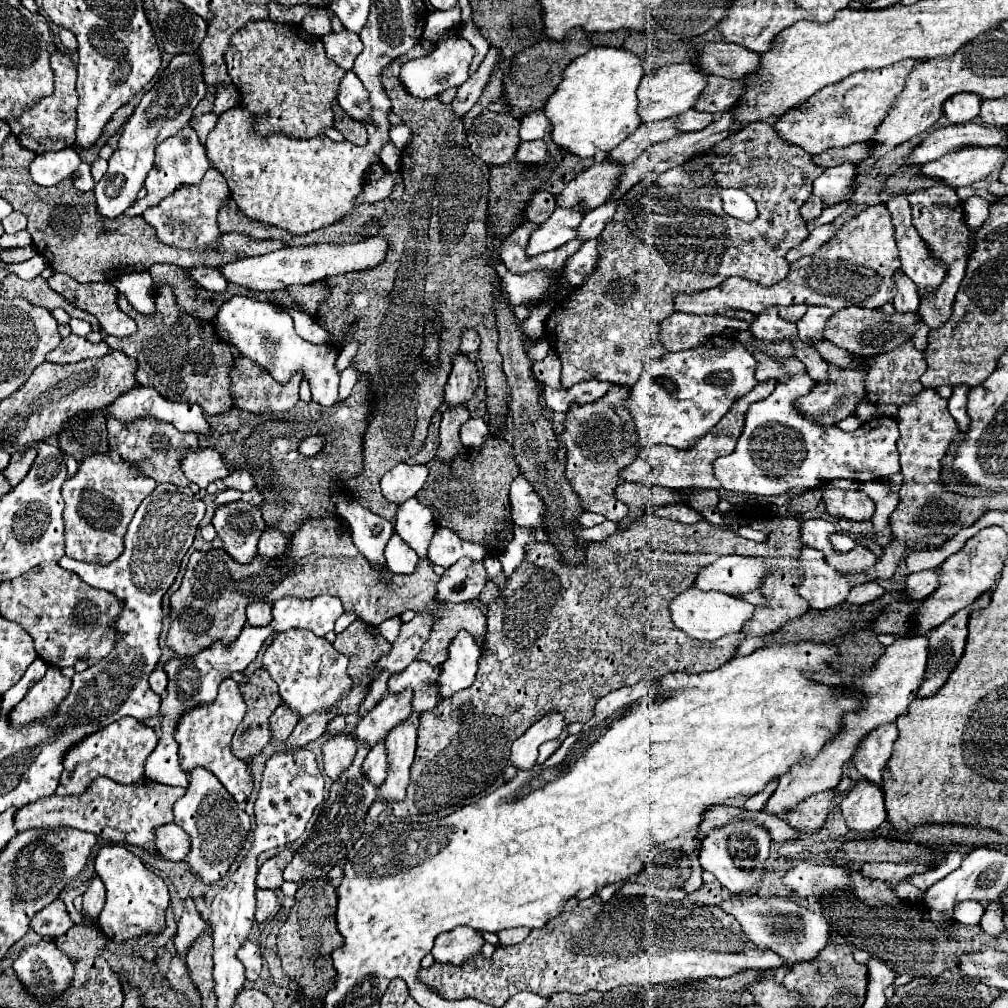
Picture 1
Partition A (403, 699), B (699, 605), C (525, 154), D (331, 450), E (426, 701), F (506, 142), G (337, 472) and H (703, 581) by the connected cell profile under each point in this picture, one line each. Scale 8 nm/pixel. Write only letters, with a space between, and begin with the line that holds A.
A
B
C
D G
E
F
H

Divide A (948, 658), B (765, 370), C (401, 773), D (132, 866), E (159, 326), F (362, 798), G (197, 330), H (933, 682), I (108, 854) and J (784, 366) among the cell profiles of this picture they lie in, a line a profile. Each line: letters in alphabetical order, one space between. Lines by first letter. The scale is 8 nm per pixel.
A H
B J
C
D I
E G
F

